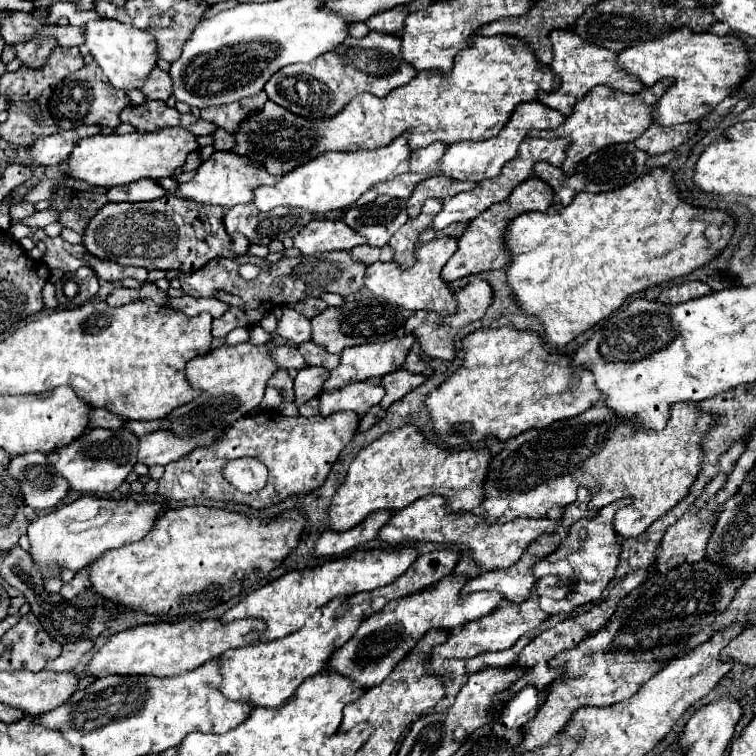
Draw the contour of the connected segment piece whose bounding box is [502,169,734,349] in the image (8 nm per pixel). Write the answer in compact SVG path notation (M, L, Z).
M654 169L624 189L598 195L578 193L568 207L554 203L544 213L522 213L514 217L502 237L510 253L506 281L512 289L516 307L524 315L536 317L546 329L548 343L558 349L608 317L630 295L662 281L688 275L708 263L726 247L732 229L734 223L726 213L698 209L680 201L672 183L672 171Z

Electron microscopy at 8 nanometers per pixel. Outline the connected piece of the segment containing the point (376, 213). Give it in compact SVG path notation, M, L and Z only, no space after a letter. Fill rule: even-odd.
M376 197L376 201L362 205L362 207L350 207L344 213L344 223L366 237L366 243L370 247L382 247L388 243L388 239L408 221L408 215L404 213L404 201L402 199L392 199L392 197Z

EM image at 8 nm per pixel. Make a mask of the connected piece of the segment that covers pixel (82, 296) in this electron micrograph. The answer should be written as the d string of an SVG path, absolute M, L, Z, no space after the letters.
M80 267L76 273L72 273L72 279L78 283L78 289L80 289L74 299L64 297L62 281L56 285L56 299L64 307L78 307L78 305L86 303L88 299L92 299L96 295L96 291L98 291L98 277L90 267Z

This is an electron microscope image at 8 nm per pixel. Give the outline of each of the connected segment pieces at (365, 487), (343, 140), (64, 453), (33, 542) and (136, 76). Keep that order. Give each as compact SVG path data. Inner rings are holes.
M416 427L386 433L368 447L360 449L350 463L344 483L336 489L328 507L328 527L336 533L360 525L374 511L400 511L426 495L444 497L444 507L452 513L474 511L480 505L482 481L488 469L490 451L444 451L428 443Z
M508 35L496 37L480 37L472 39L472 45L458 51L454 57L454 69L448 73L418 73L408 85L390 91L386 97L376 97L372 93L358 93L340 113L328 119L308 119L288 109L272 103L270 99L264 103L262 109L252 111L240 127L234 131L234 153L246 157L250 163L262 165L270 175L282 177L296 167L328 153L328 151L362 151L362 149L380 149L386 147L390 141L408 133L408 147L416 151L426 147L434 141L444 143L446 147L462 141L486 141L494 137L510 119L516 105L524 101L536 101L536 91L554 91L560 85L560 79L550 71L548 65L536 63L532 57L532 49L528 49L520 39Z
M86 429L78 439L74 439L66 447L48 453L46 459L68 481L70 491L106 495L112 493L132 471L136 463L136 441L138 437L130 435L124 429Z
M84 495L68 505L60 505L58 509L30 523L28 553L36 563L36 567L42 571L70 569L78 573L92 561L96 561L96 557L100 557L102 553L142 539L148 533L150 525L154 523L154 517L158 517L162 509L164 507L160 503L136 503L128 499L114 501Z
M98 19L88 21L84 25L84 39L88 45L90 55L100 65L102 73L108 77L112 87L128 91L140 87L140 79L144 79L152 67L156 65L156 41L148 37L142 29L136 29L132 25L124 25L114 19Z

